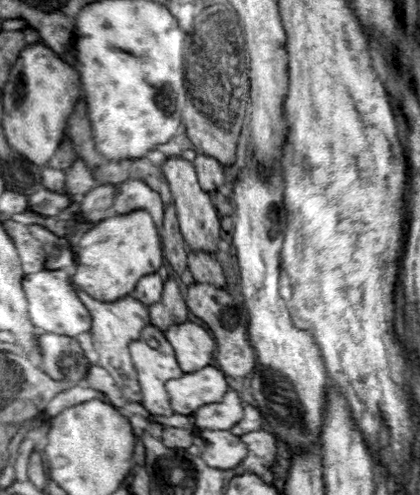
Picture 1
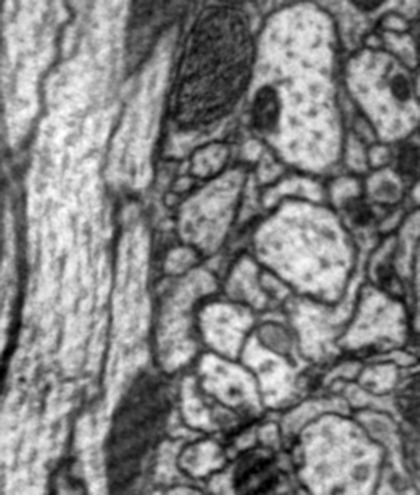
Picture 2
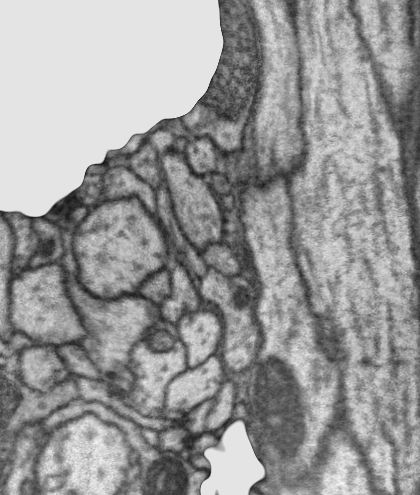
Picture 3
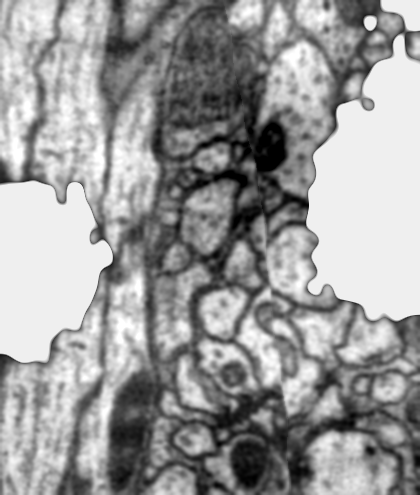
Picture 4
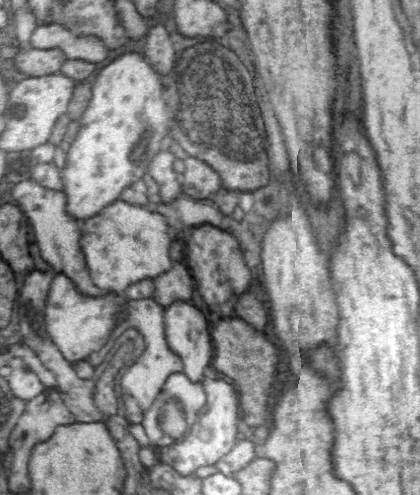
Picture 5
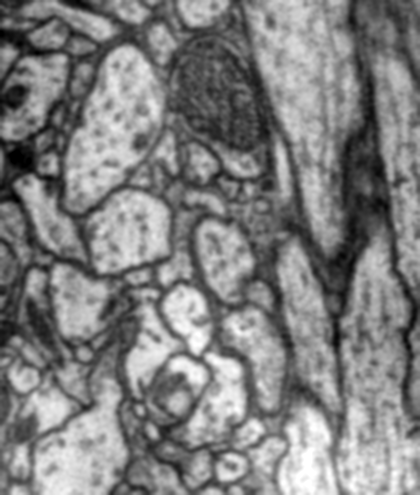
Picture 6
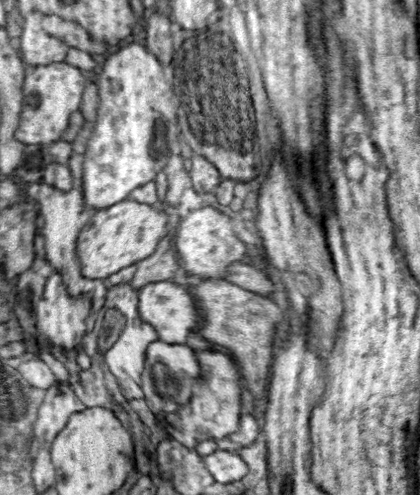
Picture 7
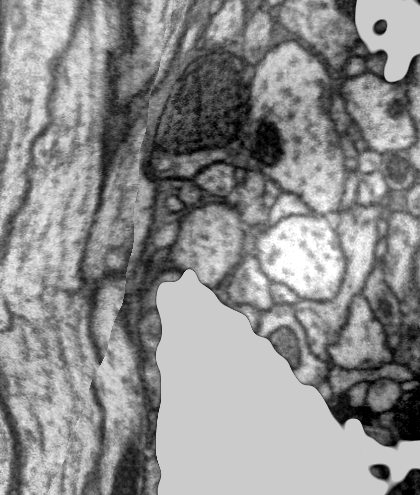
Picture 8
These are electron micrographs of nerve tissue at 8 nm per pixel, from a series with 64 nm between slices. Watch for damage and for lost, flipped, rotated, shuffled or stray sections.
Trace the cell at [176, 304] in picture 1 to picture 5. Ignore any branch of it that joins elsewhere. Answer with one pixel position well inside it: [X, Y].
[179, 284]

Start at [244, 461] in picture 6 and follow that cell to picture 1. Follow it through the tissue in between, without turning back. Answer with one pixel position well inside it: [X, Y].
[219, 449]

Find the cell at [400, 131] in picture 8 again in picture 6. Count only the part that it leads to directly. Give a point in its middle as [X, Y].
[39, 81]

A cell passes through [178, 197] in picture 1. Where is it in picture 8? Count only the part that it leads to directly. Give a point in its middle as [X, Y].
[211, 243]

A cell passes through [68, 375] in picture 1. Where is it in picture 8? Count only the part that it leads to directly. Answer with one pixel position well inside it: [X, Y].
[382, 396]

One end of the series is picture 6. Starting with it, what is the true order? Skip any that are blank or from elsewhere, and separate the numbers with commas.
6, 5, 7, 8, 4, 2, 3, 1

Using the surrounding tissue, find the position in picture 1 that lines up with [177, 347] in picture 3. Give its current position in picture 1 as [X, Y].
[168, 349]

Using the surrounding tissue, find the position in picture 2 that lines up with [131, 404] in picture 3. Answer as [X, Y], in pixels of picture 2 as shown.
[293, 401]

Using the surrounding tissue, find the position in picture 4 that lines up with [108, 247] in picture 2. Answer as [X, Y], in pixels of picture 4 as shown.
[109, 234]

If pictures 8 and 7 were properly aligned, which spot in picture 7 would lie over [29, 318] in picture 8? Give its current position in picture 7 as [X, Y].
[381, 349]

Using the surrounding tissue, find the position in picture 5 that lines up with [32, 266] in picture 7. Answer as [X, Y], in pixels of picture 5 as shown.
[31, 270]

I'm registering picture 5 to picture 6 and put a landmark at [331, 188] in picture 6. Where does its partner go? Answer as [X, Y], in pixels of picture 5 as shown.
[327, 174]

